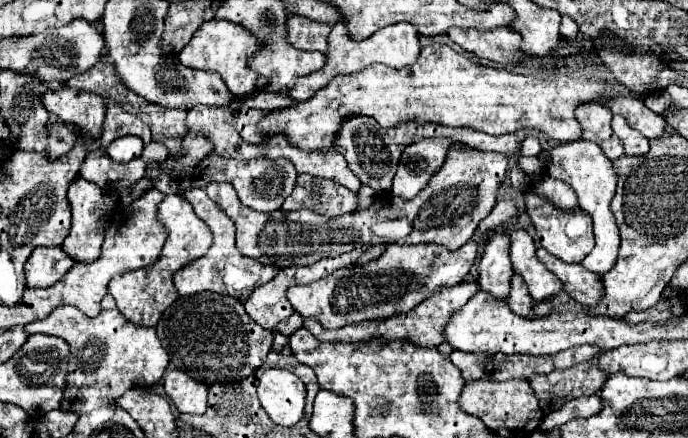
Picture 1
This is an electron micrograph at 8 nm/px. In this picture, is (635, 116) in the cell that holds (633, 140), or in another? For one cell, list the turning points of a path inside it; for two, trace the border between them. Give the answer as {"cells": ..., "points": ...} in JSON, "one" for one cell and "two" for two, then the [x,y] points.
{"cells":"two","points":[[614,115],[624,117],[625,121],[633,129],[636,129],[650,140]]}

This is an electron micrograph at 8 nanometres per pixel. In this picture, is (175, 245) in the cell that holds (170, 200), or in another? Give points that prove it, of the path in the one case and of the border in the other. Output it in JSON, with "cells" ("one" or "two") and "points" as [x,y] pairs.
{"cells":"one","points":[[171,223]]}

